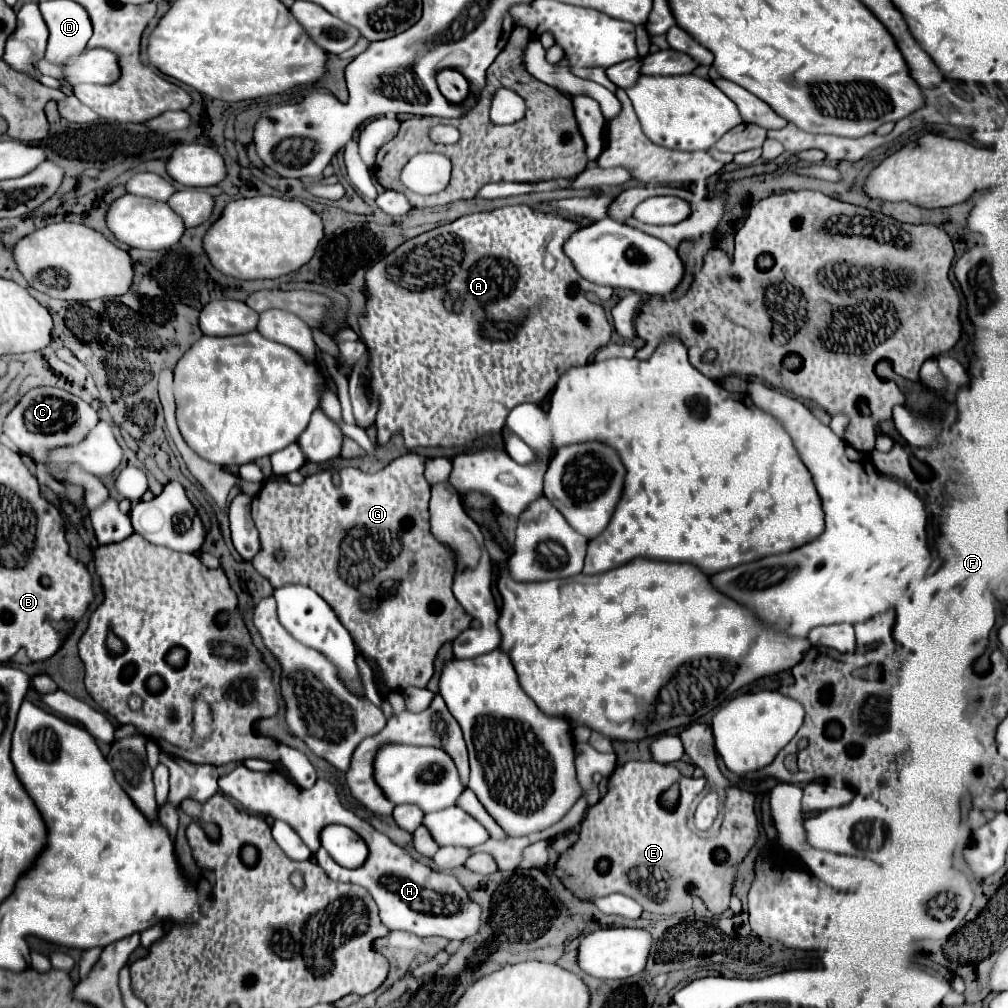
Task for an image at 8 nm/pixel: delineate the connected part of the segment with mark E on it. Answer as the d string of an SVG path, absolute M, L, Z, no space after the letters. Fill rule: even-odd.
M655 761L619 765L609 779L605 797L589 807L579 831L579 841L561 853L555 863L555 867L565 873L561 879L565 889L571 891L579 901L587 903L591 897L623 893L633 897L647 913L671 915L691 909L687 887L693 885L695 895L711 913L727 911L733 885L733 867L747 855L759 837L757 817L753 811L755 797L739 787L727 789L725 817L719 835L701 839L687 827L687 805L701 793L703 785L705 779L681 777L673 765L661 765ZM675 781L681 783L679 801L675 809L665 809L661 805L661 795ZM719 847L729 853L727 865L717 865L713 859L713 851ZM743 851L745 855L741 855ZM601 859L611 861L607 873L597 871L597 863Z

